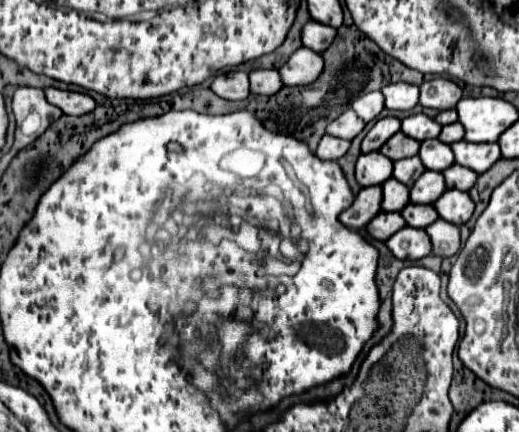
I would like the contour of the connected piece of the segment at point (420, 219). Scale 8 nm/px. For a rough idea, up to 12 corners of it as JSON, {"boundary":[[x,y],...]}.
{"boundary":[[407,204],[401,216],[413,228],[439,218],[431,204]]}

